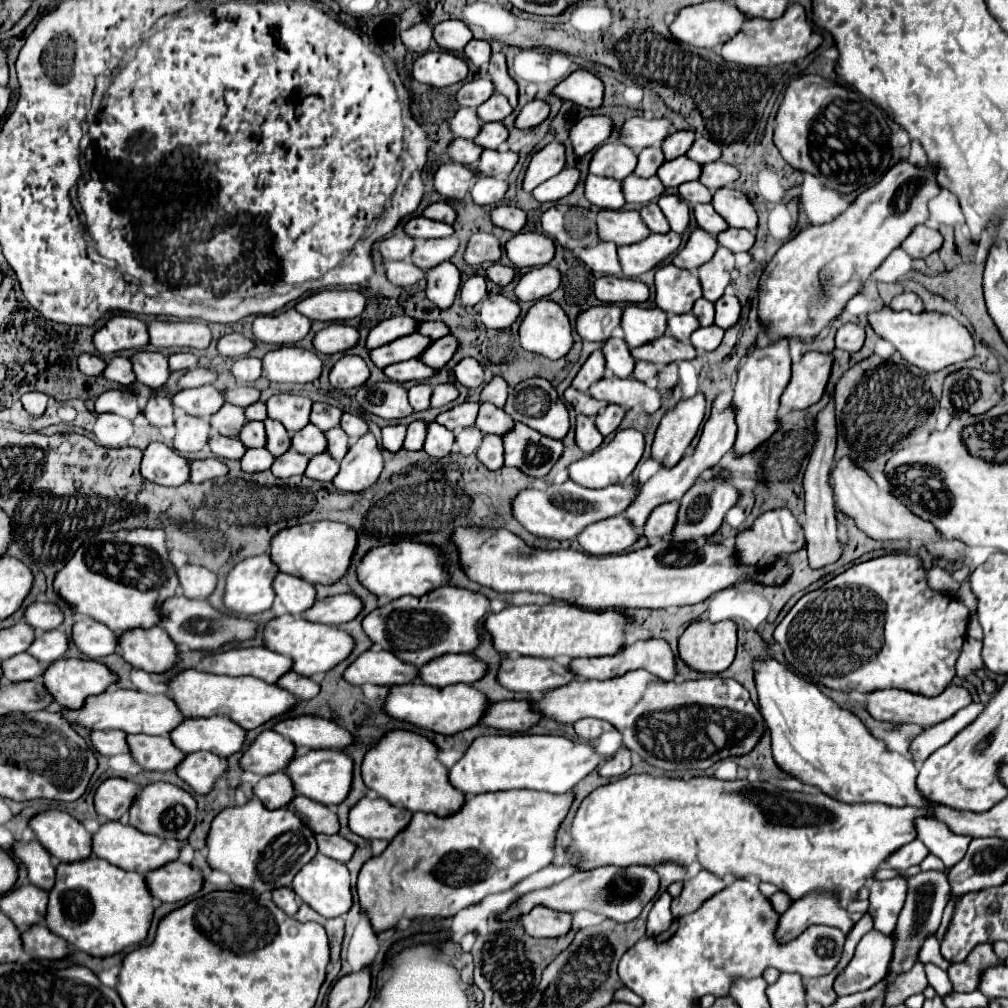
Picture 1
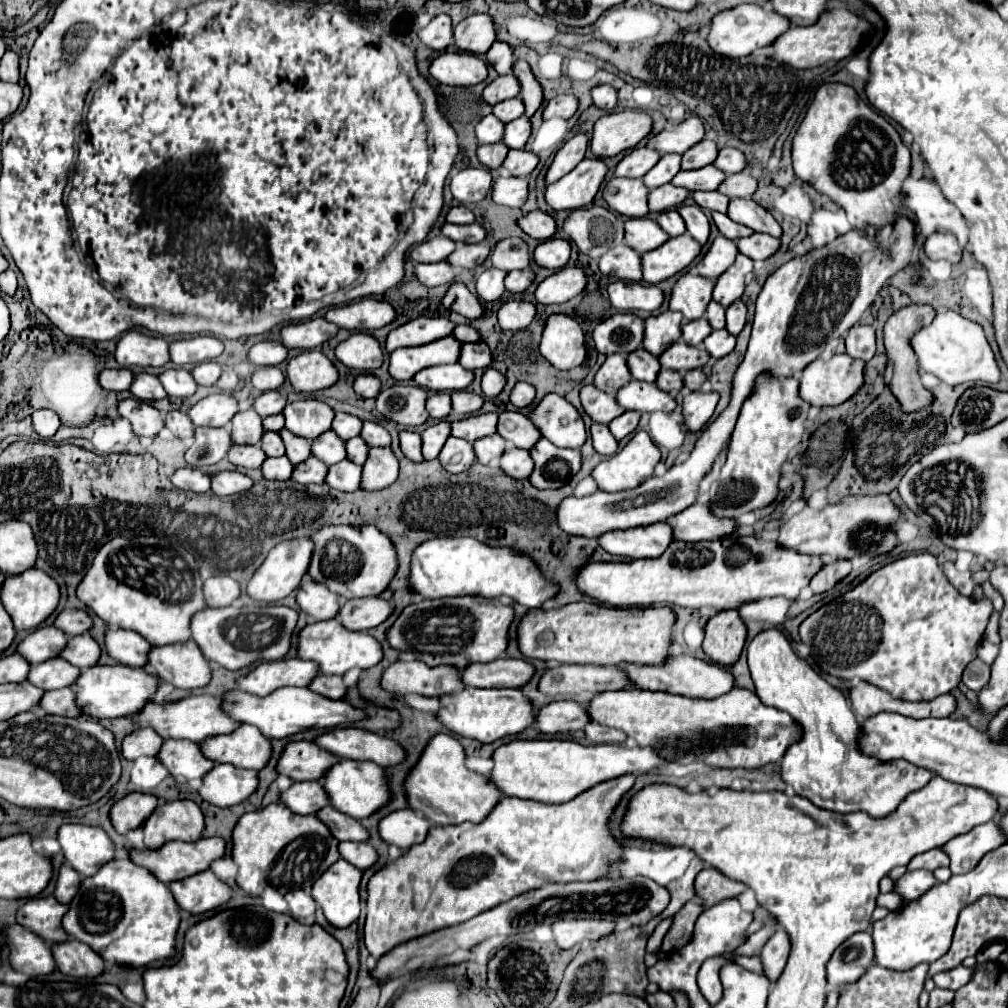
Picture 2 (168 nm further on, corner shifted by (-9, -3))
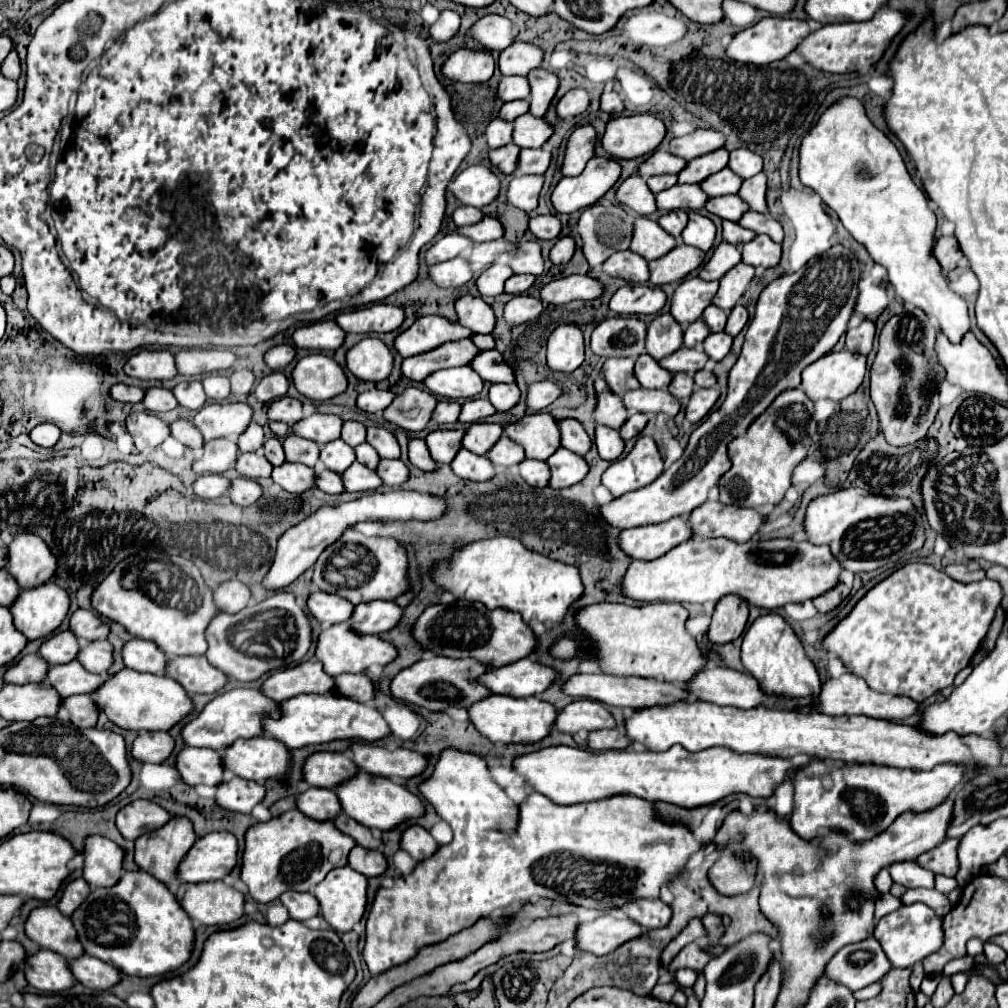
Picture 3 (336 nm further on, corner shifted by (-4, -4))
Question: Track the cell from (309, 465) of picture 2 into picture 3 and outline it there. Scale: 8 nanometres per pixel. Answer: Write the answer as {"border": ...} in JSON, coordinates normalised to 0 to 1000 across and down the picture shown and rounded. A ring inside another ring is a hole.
{"border":[[[318,466],[318,472],[314,472],[314,484],[324,490],[340,490],[342,488],[338,472],[328,466]]]}

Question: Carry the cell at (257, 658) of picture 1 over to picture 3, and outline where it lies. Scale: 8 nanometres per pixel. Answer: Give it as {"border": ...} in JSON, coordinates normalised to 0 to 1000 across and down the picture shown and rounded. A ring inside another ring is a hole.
{"border":[[[299,657],[293,663],[271,667],[263,679],[263,690],[281,696],[297,688],[326,688],[332,685],[332,673],[320,667],[318,657]]]}

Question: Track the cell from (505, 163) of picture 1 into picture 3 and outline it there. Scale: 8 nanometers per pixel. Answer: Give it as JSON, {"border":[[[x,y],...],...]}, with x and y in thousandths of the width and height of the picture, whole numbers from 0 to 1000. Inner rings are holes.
{"border":[[[523,147],[523,149],[517,149],[513,173],[541,173],[545,163],[547,163],[547,151],[537,147],[535,149]]]}

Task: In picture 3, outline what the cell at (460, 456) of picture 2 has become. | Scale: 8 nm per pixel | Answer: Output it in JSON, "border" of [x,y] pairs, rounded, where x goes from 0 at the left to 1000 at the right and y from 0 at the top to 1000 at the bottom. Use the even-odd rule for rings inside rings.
{"border":[[[457,444],[457,448],[451,452],[447,464],[453,472],[469,478],[481,478],[491,472],[489,458],[483,456],[483,452],[469,452],[469,448],[461,444]]]}

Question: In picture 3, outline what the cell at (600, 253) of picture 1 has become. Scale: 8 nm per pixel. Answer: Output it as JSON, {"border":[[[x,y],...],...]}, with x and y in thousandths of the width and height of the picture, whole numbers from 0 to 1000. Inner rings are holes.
{"border":[[[626,248],[610,250],[604,258],[598,262],[598,270],[610,276],[618,276],[626,282],[640,282],[644,280],[644,264],[642,258]]]}

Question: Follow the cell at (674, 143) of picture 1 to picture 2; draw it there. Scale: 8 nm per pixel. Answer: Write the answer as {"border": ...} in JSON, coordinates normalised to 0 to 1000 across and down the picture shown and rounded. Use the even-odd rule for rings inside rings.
{"border":[[[696,138],[677,154],[677,168],[694,168],[704,164],[712,154],[712,146],[704,138]]]}

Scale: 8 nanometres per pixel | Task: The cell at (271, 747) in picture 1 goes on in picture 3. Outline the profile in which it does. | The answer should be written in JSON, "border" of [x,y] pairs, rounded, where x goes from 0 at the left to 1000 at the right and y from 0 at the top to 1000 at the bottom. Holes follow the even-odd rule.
{"border":[[[314,746],[309,748],[301,760],[301,770],[307,780],[334,782],[342,774],[354,770],[358,764],[344,748]]]}

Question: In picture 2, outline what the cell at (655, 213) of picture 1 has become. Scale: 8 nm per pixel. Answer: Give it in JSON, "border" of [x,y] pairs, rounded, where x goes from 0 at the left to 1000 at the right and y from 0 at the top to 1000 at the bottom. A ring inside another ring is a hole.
{"border":[[[671,207],[657,209],[657,211],[653,213],[653,223],[655,223],[665,235],[673,235],[673,233],[677,233],[677,231],[681,229],[679,219],[677,219],[677,215],[673,213]]]}

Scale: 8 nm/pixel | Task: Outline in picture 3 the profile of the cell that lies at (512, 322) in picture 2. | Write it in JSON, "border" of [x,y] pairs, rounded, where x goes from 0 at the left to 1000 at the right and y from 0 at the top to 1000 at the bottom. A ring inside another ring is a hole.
{"border":[[[509,294],[503,302],[501,302],[501,317],[507,321],[507,323],[513,323],[513,321],[519,321],[519,319],[525,319],[529,315],[533,315],[537,312],[539,304],[537,304],[537,298],[535,296],[529,296],[529,294]]]}

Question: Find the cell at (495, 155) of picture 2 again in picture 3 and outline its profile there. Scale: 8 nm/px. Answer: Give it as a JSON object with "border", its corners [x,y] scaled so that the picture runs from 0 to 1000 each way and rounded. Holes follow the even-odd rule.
{"border":[[[503,143],[501,147],[493,147],[485,151],[487,163],[495,167],[499,173],[509,173],[513,169],[513,157],[517,147],[513,143]]]}

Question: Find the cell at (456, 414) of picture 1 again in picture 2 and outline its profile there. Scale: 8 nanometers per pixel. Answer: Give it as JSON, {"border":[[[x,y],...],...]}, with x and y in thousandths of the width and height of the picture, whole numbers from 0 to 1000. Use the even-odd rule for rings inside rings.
{"border":[[[478,410],[478,412],[466,412],[460,414],[456,418],[448,418],[448,432],[462,436],[462,438],[470,438],[482,432],[492,430],[492,420],[494,420],[494,410]]]}

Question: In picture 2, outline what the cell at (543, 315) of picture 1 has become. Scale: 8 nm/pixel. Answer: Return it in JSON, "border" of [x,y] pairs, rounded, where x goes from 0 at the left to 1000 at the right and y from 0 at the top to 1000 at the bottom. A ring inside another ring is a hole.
{"border":[[[558,311],[546,313],[538,328],[536,350],[552,366],[573,364],[581,354],[579,328],[573,318]]]}

